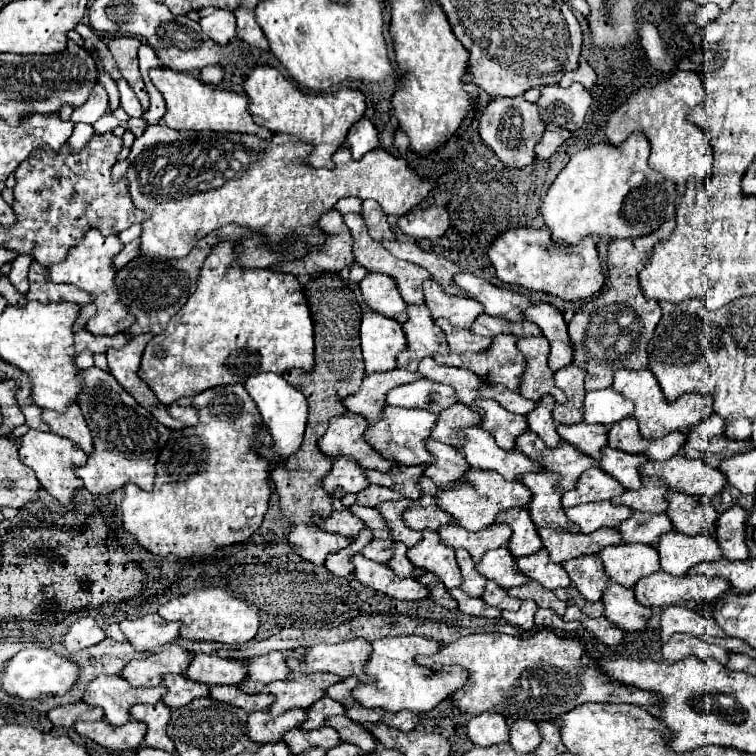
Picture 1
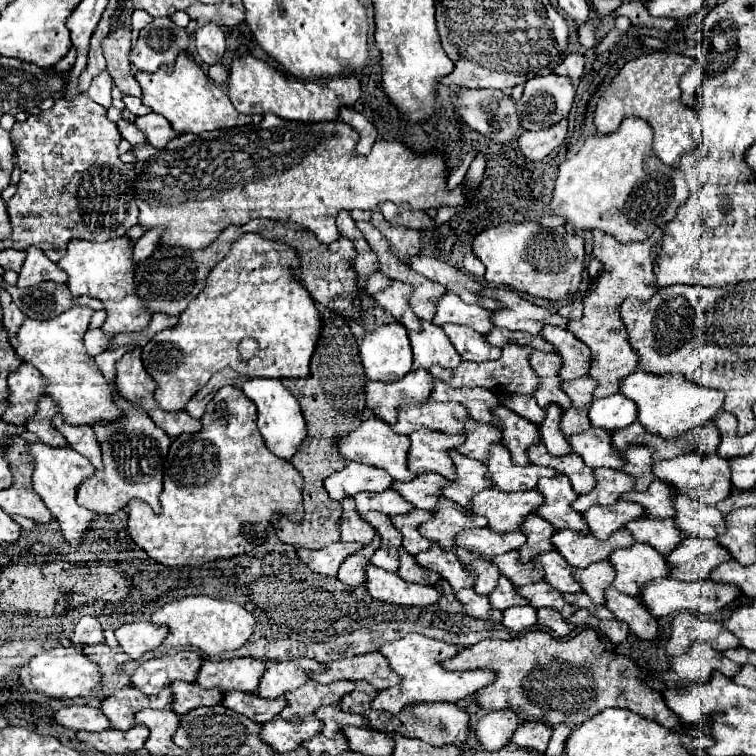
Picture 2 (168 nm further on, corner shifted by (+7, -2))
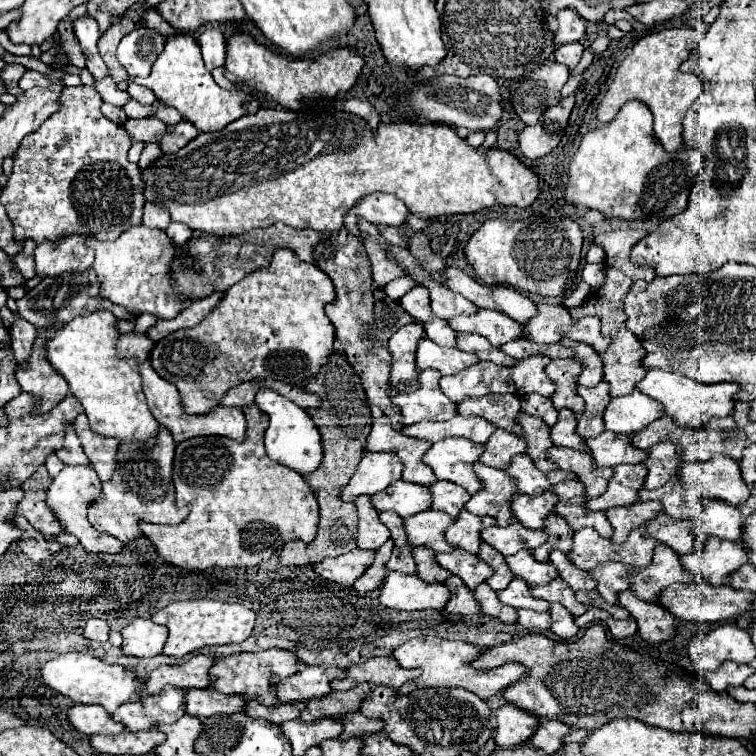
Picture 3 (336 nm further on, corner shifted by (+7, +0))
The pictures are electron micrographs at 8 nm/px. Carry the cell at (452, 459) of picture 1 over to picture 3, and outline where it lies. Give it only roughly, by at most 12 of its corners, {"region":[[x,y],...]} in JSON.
{"region":[[477,464],[483,490],[465,508],[493,516],[499,526],[513,520],[509,498],[517,494],[505,470]]}

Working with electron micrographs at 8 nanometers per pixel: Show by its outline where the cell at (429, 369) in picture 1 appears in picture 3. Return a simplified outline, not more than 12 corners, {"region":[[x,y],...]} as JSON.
{"region":[[513,394],[463,400],[459,414],[481,416],[513,434],[521,402]]}

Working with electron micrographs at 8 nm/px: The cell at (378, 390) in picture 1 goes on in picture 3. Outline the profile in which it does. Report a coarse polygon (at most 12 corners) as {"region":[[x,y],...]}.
{"region":[[437,370],[419,374],[419,388],[391,396],[403,424],[449,420],[457,404],[439,388]]}

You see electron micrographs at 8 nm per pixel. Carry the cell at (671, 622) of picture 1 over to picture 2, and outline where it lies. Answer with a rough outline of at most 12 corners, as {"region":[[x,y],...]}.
{"region":[[679,612],[667,654],[683,654],[695,640],[719,652],[739,640],[719,622]]}

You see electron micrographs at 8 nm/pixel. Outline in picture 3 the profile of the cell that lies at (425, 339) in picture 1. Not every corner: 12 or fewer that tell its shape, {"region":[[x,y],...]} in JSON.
{"region":[[429,338],[417,348],[417,368],[459,374],[477,354],[441,348]]}

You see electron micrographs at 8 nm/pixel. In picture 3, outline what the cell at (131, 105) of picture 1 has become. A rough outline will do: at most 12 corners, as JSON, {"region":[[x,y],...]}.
{"region":[[129,84],[127,92],[141,104],[153,104],[155,94],[149,88]]}

